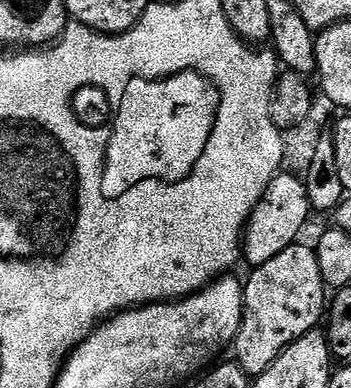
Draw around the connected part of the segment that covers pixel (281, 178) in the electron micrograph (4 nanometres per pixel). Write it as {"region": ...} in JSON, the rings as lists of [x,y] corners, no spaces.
{"region":[[[278,171],[275,179],[267,186],[263,198],[255,206],[251,218],[245,223],[243,260],[253,268],[263,266],[263,262],[271,262],[275,254],[283,254],[287,246],[298,243],[302,239],[301,231],[311,217],[304,179],[285,171]]]}

